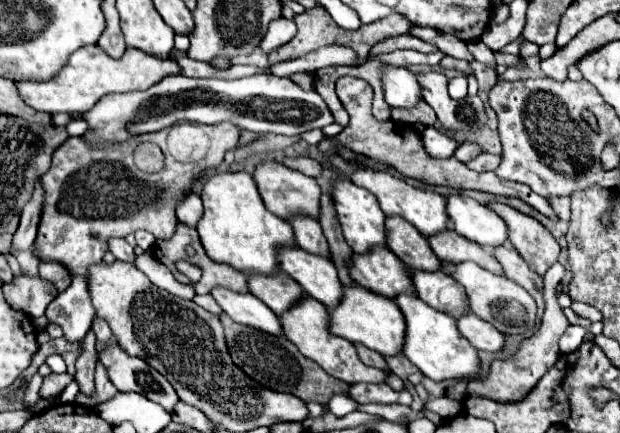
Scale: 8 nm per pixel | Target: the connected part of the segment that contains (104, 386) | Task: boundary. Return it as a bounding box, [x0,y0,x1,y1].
[75,360,119,406]

